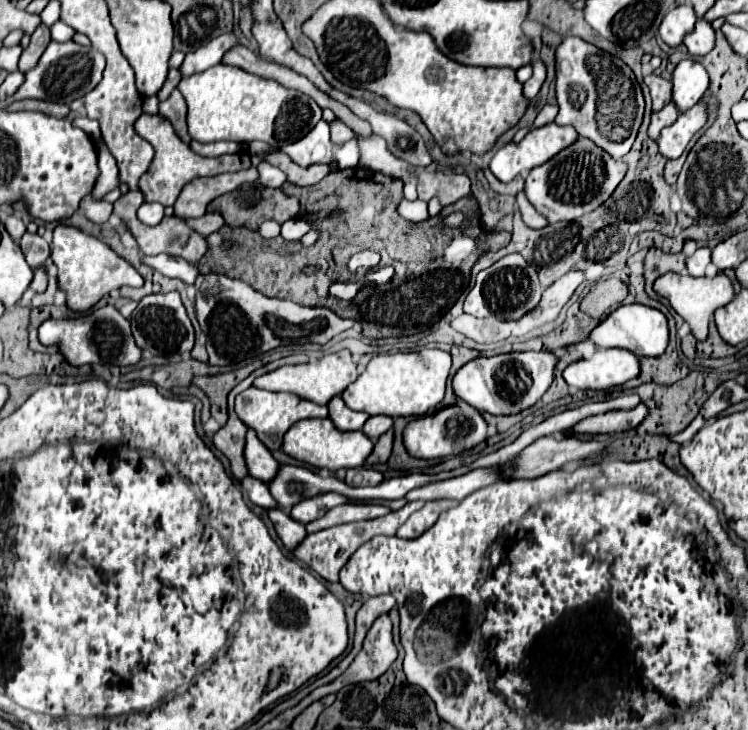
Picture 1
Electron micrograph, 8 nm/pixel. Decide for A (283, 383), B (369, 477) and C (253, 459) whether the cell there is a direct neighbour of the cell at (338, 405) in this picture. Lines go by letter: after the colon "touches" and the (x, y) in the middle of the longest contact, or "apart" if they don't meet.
A: touches (332, 398)
B: apart
C: apart

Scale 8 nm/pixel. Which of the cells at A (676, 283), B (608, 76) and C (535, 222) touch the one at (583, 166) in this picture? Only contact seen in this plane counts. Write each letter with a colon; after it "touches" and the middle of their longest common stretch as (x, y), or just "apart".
A: apart
B: touches (599, 147)
C: touches (535, 207)

